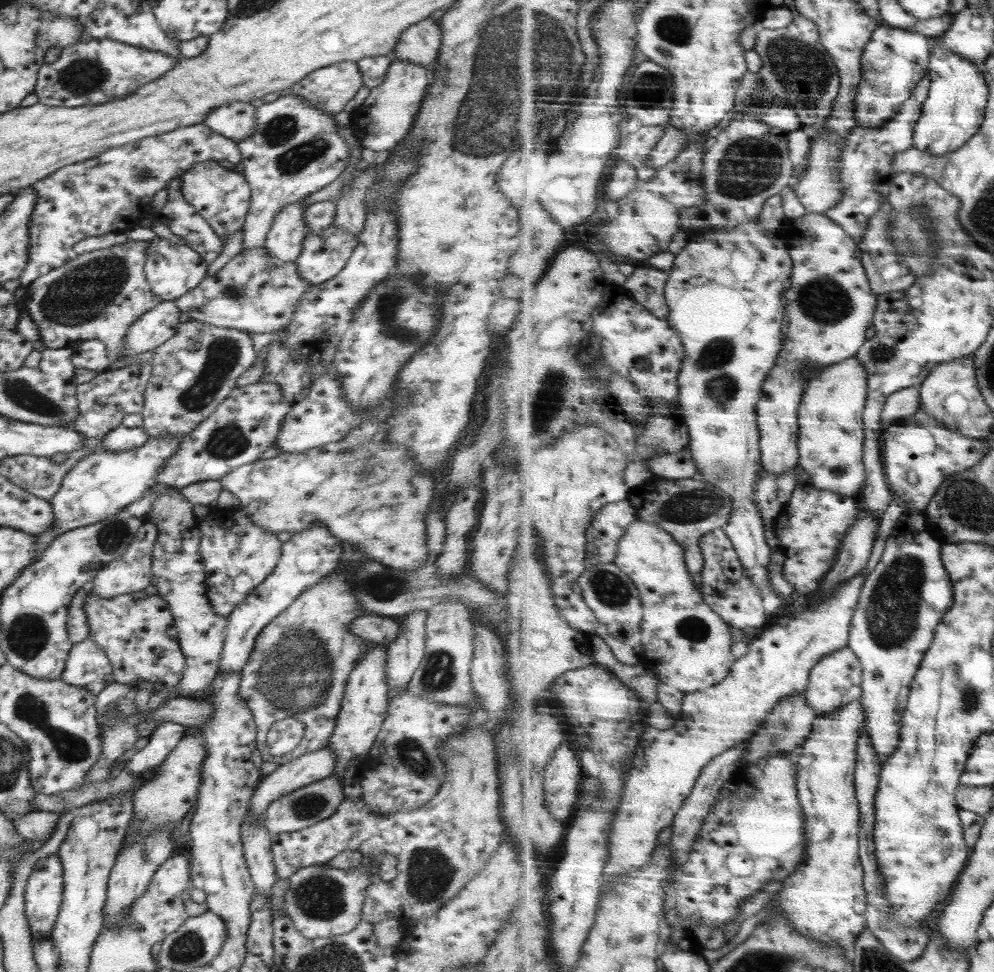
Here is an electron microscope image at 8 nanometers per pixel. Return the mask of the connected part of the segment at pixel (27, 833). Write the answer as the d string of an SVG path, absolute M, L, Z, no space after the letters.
M34 810L22 817L11 818L16 833L28 840L39 840L46 842L51 838L50 833L54 831L60 816L53 812Z

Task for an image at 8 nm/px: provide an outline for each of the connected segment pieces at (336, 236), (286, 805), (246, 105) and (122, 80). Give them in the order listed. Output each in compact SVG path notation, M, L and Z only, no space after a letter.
M330 224L330 227L316 235L307 235L303 251L295 260L300 277L310 285L331 280L346 266L358 242L358 237L338 229L336 224Z
M332 774L328 778L307 784L281 796L278 800L273 800L262 817L264 827L270 831L270 834L278 834L300 831L318 822L326 821L337 812L340 803L345 799L342 787L341 780Z
M251 102L221 104L212 109L203 123L214 132L238 143L255 131L256 109Z
M87 38L63 48L56 61L42 63L38 69L37 81L34 93L38 94L38 103L49 107L74 108L84 106L87 102L100 104L112 102L131 95L143 84L159 79L165 75L174 65L173 58L163 52L149 51L145 48L135 47L131 44L124 44L110 39Z

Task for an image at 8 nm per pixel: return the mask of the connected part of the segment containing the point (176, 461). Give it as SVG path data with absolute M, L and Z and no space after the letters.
M258 381L236 387L208 418L183 437L181 447L168 457L156 475L156 483L180 490L198 482L219 481L232 469L256 462L265 450L274 446L291 406L292 402L284 398L279 384L275 382Z

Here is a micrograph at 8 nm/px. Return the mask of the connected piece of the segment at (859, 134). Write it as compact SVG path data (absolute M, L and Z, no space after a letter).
M930 74L915 88L914 95L901 108L900 114L884 127L872 128L859 123L847 138L846 148L839 164L843 178L845 200L827 214L843 226L858 245L862 245L872 217L878 215L891 195L892 178L898 174L895 169L896 155L904 154L915 147L915 132L923 115L923 108L931 94L933 80Z

